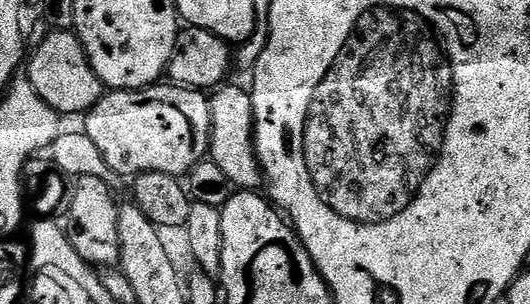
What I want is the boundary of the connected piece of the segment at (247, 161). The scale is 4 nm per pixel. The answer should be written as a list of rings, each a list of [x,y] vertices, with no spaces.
[[[224,83],[214,89],[209,100],[211,105],[211,151],[209,159],[217,166],[221,166],[225,178],[229,178],[229,182],[236,189],[255,190],[264,183],[265,177],[259,166],[259,155],[255,153],[253,106],[248,89],[246,87],[238,88],[237,85],[231,83]]]

